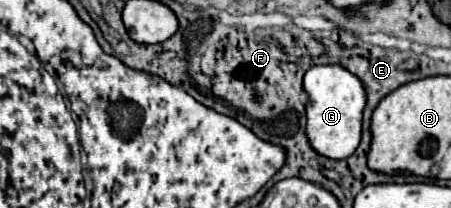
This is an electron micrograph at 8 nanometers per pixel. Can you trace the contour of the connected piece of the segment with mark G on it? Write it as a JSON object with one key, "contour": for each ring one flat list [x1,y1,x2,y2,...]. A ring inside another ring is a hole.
{"contour":[[311,66,303,76,303,90,309,100,305,104,307,126,305,134,317,154,333,160,343,160,355,152,361,140,361,112,365,108,365,90,357,76,343,66]]}

